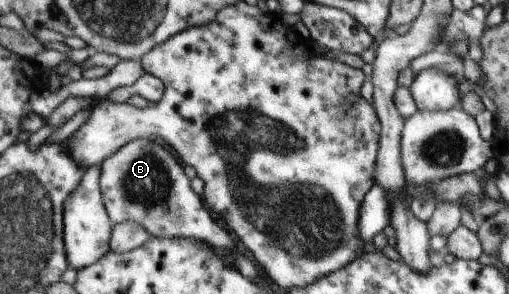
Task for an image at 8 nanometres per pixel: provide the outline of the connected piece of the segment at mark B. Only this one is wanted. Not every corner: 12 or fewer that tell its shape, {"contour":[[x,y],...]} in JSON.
{"contour":[[134,139],[99,166],[115,223],[205,244],[234,265],[210,218],[158,141]]}

